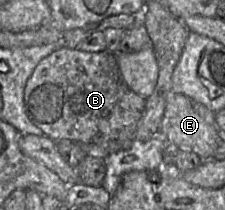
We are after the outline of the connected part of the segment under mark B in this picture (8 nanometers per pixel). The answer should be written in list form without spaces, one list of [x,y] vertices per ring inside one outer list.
[[[60,48],[50,55],[43,58],[36,68],[34,69],[32,75],[28,79],[25,89],[24,89],[24,106],[25,112],[29,119],[31,120],[33,126],[39,130],[39,134],[32,133],[33,135],[43,135],[55,142],[61,140],[69,140],[76,143],[80,143],[86,146],[99,146],[104,143],[108,143],[111,141],[127,141],[129,140],[135,132],[135,129],[141,119],[144,109],[145,109],[146,98],[136,94],[133,92],[123,81],[116,56],[113,52],[109,52],[108,50],[100,51],[100,52],[87,52],[78,50],[76,48]]]

